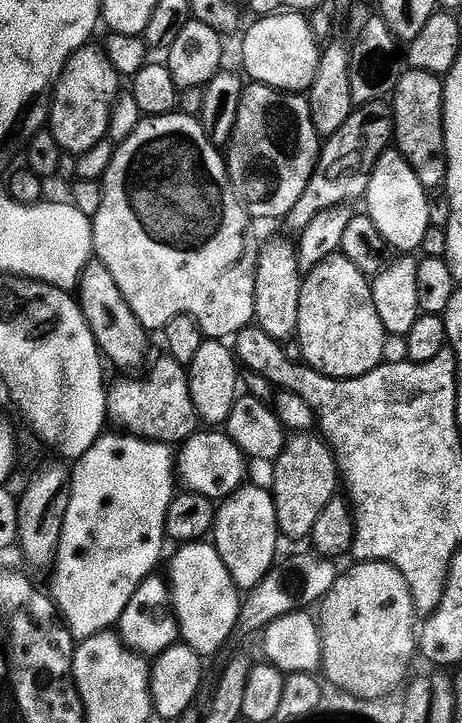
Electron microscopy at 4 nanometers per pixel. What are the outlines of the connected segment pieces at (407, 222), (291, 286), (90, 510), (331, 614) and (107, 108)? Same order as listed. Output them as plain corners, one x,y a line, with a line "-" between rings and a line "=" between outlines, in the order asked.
389,150
378,158
362,200
368,203
366,215
378,226
378,234
382,234
385,245
389,249
397,248
397,253
412,254
428,236
428,196
403,154
=
272,240
260,252
260,257
255,257
254,271
256,281
254,282
254,306
256,314
255,323
270,338
281,342
288,342
296,335
296,323
298,322
298,306
300,305
300,285
302,283
302,269
297,256
297,245
291,240
=
112,430
107,434
98,437
94,446
86,450
84,457
75,465
70,472
70,490
72,497
68,500
68,509
62,514
63,524
61,526
60,544
57,546
54,567
52,573
52,588
50,595
56,602
56,607
60,609
63,623
77,641
89,640
100,632
109,631
116,626
121,614
126,610
127,603
130,602
145,579
157,571
156,563
160,560
160,555
164,552
164,542
166,542
164,523
166,522
167,508
174,504
172,499
172,480
174,484
174,452
169,445
161,444
159,440
145,440
144,437
135,434
125,434
120,430
=
365,560
353,565
349,572
344,570
339,573
333,588
318,608
322,672
328,675
325,676
327,683
358,699
382,700
392,696
405,683
408,663
418,652
416,604
412,601
414,588
396,567
382,560
=
92,47
79,48
70,57
50,96
50,131
65,153
85,152
106,139
112,121
112,107
122,92
122,77
111,64
105,49

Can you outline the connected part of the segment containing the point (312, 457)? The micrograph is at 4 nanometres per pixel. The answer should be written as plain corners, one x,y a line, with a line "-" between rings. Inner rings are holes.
300,432
289,437
283,452
272,466
274,470
270,490
275,502
280,532
285,539
307,539
319,516
335,497
335,490
338,490
340,484
335,453
319,435
312,434

